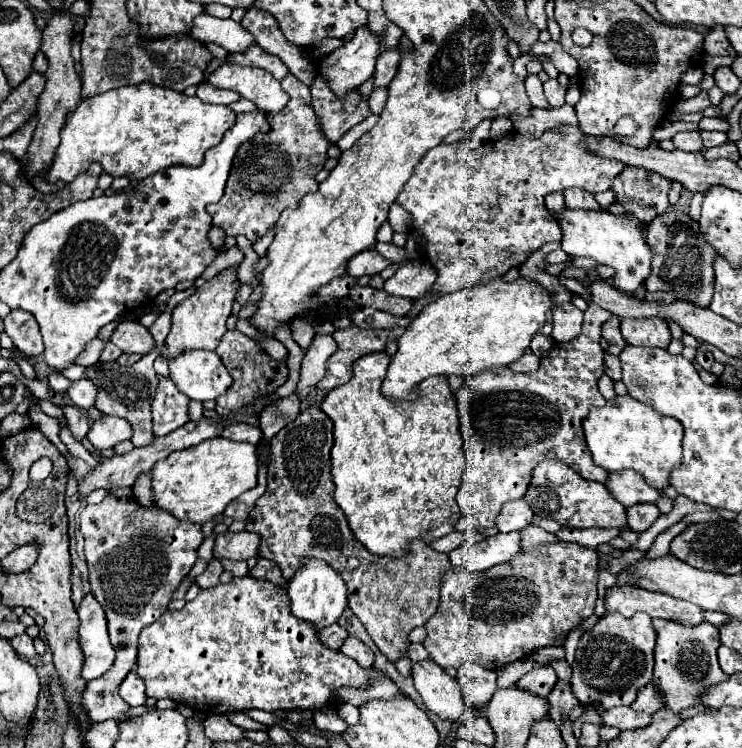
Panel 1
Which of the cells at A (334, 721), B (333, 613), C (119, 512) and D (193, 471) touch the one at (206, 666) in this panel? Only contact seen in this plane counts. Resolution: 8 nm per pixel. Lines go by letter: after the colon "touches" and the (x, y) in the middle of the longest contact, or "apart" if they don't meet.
A: touches (324, 707)
B: touches (293, 615)
C: touches (143, 629)
D: apart

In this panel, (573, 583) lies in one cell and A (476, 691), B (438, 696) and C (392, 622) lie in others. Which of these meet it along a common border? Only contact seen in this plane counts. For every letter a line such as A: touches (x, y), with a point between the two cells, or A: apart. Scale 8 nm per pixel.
A: touches (478, 665)
B: touches (437, 663)
C: touches (439, 595)

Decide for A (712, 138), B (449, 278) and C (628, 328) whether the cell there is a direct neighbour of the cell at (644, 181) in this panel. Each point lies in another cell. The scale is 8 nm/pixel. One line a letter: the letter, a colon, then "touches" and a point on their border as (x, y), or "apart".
A: apart
B: touches (616, 175)
C: apart

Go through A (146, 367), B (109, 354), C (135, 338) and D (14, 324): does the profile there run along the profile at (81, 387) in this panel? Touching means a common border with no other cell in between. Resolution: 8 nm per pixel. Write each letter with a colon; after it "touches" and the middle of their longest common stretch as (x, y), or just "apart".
A: touches (93, 386)
B: apart
C: apart
D: apart

